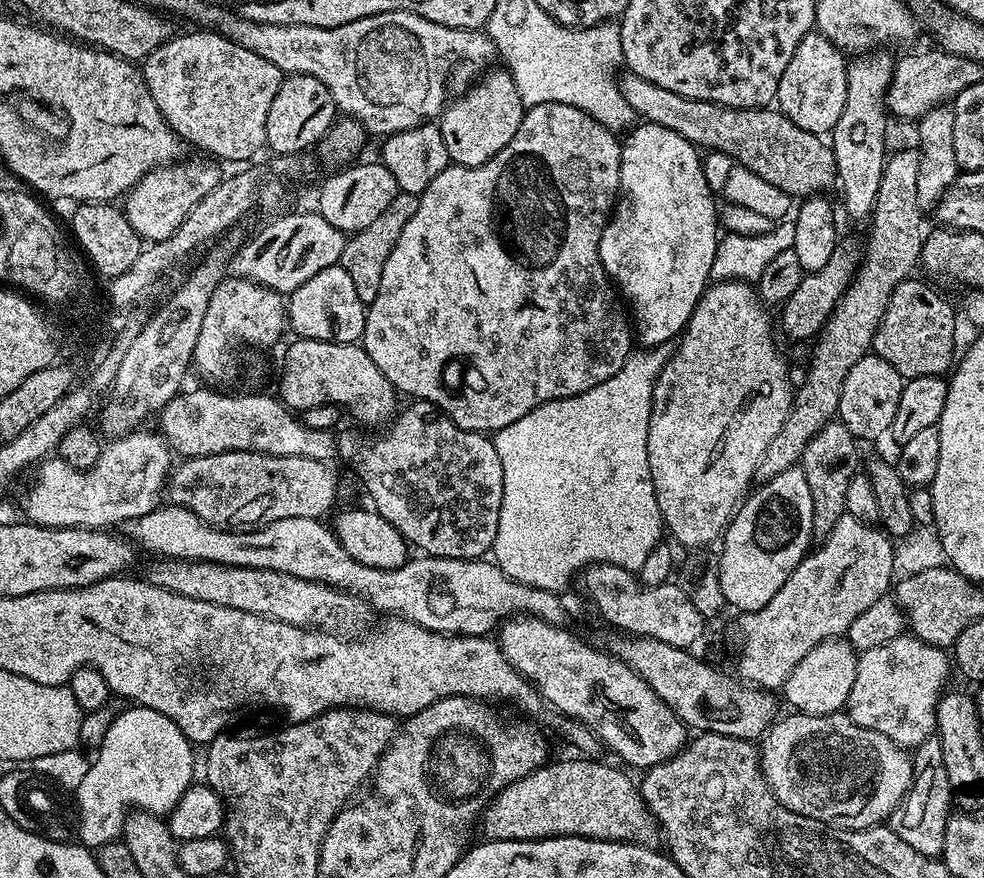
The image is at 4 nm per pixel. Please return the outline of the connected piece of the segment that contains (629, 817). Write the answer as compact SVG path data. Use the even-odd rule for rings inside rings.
M576 758L580 760L560 760L557 764L553 762L545 763L543 768L536 768L526 778L514 782L510 786L503 788L496 799L484 809L482 813L482 825L484 824L484 840L546 840L550 836L585 836L588 840L618 840L629 844L642 844L645 846L655 845L658 840L658 825L652 818L648 807L644 805L644 799L640 797L639 787L624 772L619 772L616 768L611 768L608 764L599 764L601 761L596 758Z

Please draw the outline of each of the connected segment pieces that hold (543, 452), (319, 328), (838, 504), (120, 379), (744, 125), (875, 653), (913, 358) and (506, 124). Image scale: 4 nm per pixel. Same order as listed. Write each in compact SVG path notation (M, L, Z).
M656 350L633 351L614 378L606 378L606 382L577 396L539 404L530 414L522 414L518 422L510 422L510 426L494 434L502 462L504 493L497 538L490 552L495 564L510 578L526 586L564 594L572 575L589 564L613 564L639 573L650 550L661 543L664 519L658 510L658 498L654 498L646 450L652 391L662 367L660 354Z
M342 267L318 270L310 282L302 282L286 300L286 320L297 337L328 340L330 343L355 344L364 334L366 306L354 290L350 274Z
M833 422L826 425L806 446L798 467L806 474L806 486L810 486L812 499L812 539L819 542L828 537L830 530L845 516L846 489L850 478L857 475L856 447L858 441L844 424Z
M228 239L213 243L203 253L204 260L197 262L196 269L185 278L180 289L145 322L144 329L137 331L126 358L110 380L112 397L105 402L100 412L98 428L105 437L126 436L129 432L137 431L151 412L152 415L159 413L181 391L180 383L193 365L192 355L202 330L202 318L206 318L210 294L214 294L214 290L218 290L220 283L226 279L228 263L238 247L237 241Z
M625 71L623 75L618 80L622 98L630 102L633 113L641 121L674 130L674 134L682 134L682 138L696 145L697 149L717 148L725 152L729 161L753 171L770 182L770 186L778 186L778 190L787 196L807 198L824 194L831 184L837 183L836 155L831 145L812 132L795 126L779 109L768 106L726 108L721 104L687 100L682 94L662 90L662 86L654 86L654 82L646 82L646 78L633 72Z
M905 634L882 646L874 646L874 650L861 652L858 657L857 674L854 675L854 684L846 705L847 716L866 730L878 730L878 734L884 734L901 748L915 750L937 731L936 713L949 687L947 686L948 668L950 672L949 653L945 649L935 648L933 644L922 642L911 634Z
M917 278L904 280L890 294L890 302L886 306L886 314L882 314L882 322L876 327L872 339L871 351L881 356L905 380L922 378L923 376L944 376L953 367L952 351L956 348L956 312L931 288L931 283L923 284Z
M488 72L465 96L460 96L456 101L449 103L439 117L438 140L448 151L449 161L452 164L461 164L467 168L482 166L514 134L518 134L518 126L522 126L522 118L526 111L526 105L516 89L516 83L511 72Z

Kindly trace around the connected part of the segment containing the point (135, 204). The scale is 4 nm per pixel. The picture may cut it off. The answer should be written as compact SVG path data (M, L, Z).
M208 158L200 159L204 160L185 159L183 162L152 168L127 193L122 211L130 226L134 226L134 230L140 235L141 241L155 242L170 238L170 234L174 234L174 230L178 230L178 226L186 222L186 214L190 214L190 210L194 210L194 206L198 206L198 202L202 202L202 198L206 198L206 194L210 194L210 190L220 184L221 165Z

